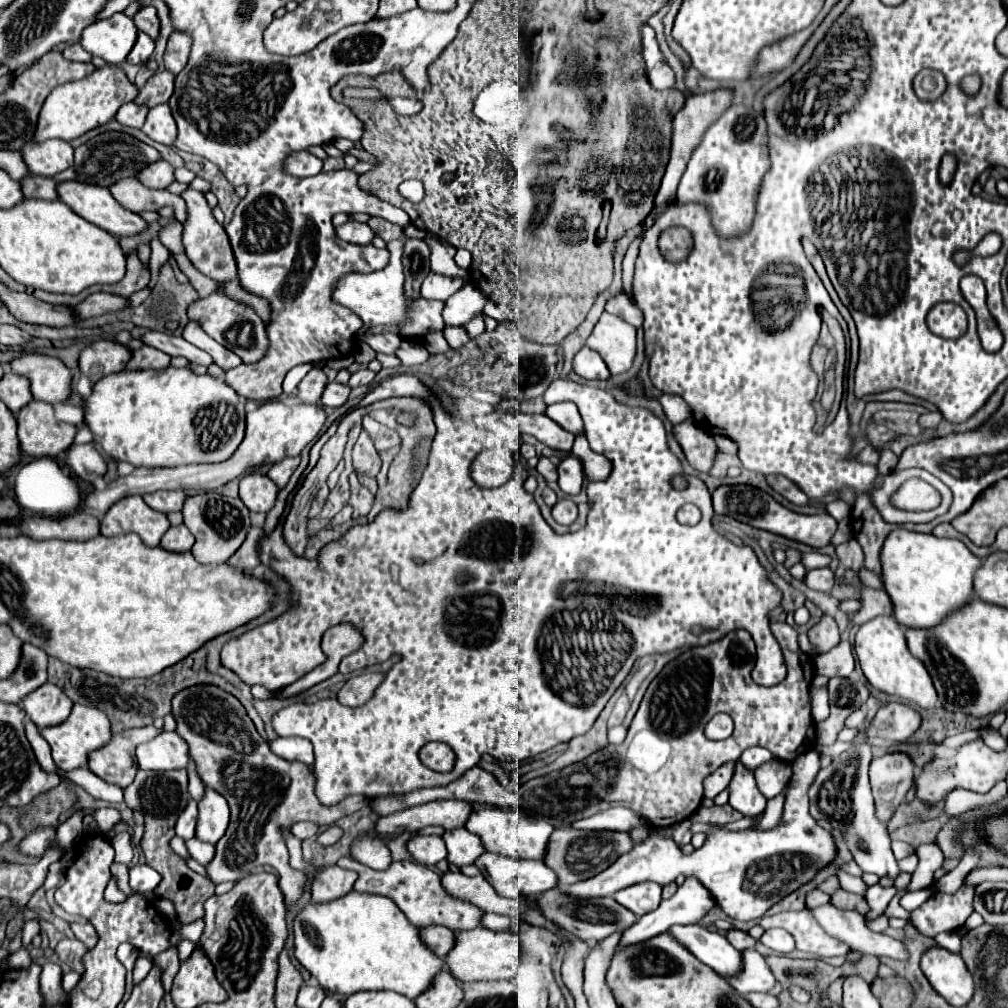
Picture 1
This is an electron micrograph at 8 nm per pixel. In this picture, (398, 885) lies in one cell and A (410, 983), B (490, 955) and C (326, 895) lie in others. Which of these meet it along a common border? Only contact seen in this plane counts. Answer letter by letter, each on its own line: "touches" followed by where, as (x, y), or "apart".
A: touches (394, 902)
B: touches (468, 930)
C: touches (352, 870)

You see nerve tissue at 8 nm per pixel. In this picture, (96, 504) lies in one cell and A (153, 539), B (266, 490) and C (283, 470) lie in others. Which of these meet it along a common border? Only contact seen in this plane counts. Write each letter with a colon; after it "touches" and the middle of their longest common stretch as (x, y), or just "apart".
A: touches (133, 494)
B: touches (247, 473)
C: touches (284, 458)

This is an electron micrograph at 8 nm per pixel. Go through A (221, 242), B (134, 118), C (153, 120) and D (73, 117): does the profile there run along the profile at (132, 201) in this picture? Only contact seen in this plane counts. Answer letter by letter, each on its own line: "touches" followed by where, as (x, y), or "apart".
A: touches (185, 208)
B: apart
C: apart
D: apart

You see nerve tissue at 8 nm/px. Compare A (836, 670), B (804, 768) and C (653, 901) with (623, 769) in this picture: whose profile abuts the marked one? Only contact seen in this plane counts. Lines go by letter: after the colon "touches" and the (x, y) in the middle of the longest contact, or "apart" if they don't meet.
A: touches (813, 666)
B: touches (802, 753)
C: apart

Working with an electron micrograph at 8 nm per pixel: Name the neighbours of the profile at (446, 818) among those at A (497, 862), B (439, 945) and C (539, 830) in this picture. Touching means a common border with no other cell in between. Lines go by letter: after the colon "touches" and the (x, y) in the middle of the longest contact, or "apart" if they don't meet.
A: apart
B: apart
C: touches (468, 819)

